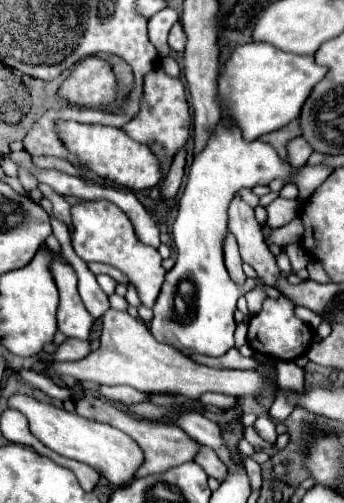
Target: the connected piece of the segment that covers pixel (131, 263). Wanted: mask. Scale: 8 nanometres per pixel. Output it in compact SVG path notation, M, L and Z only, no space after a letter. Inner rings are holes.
M96 200L96 202L84 202L80 206L72 206L72 224L74 224L72 246L76 254L84 262L102 262L120 270L126 276L128 284L136 288L142 304L146 308L152 308L162 288L166 270L162 268L162 258L158 250L138 242L128 216L116 204L108 200Z

